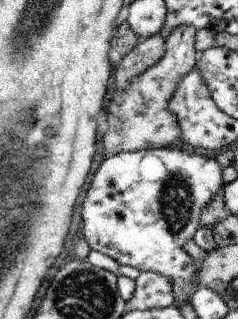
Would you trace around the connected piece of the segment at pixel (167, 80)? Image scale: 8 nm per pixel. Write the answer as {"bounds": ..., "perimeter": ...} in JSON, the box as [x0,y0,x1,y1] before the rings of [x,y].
{"bounds":[102,24,199,155],"perimeter":[[[191,24],[175,27],[166,39],[165,55],[153,67],[137,76],[126,90],[114,93],[105,115],[107,127],[102,136],[103,149],[107,155],[109,152],[118,154],[166,147],[182,150],[180,125],[175,114],[169,111],[168,103],[179,80],[198,63],[199,56],[194,51],[196,31],[196,27]]]}

